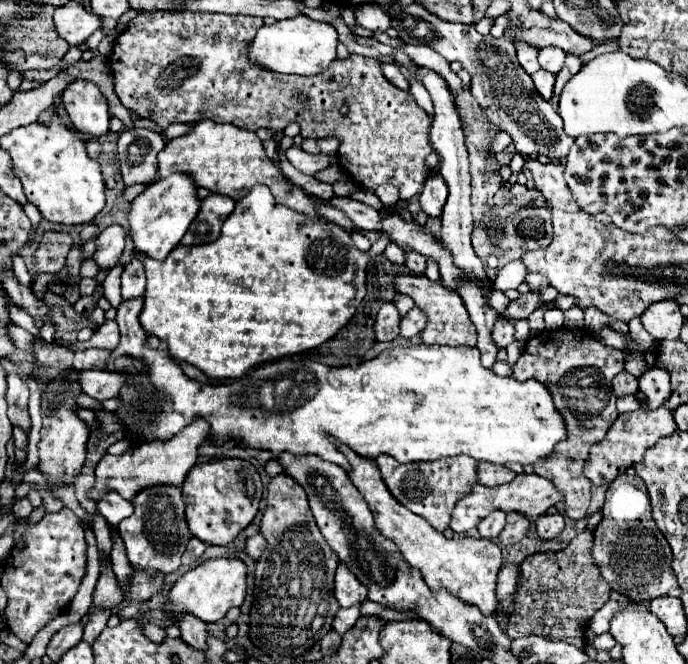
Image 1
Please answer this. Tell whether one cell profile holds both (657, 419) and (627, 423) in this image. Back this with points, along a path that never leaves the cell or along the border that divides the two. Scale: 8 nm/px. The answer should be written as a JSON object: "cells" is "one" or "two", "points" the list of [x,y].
{"cells":"one","points":[[642,423]]}

